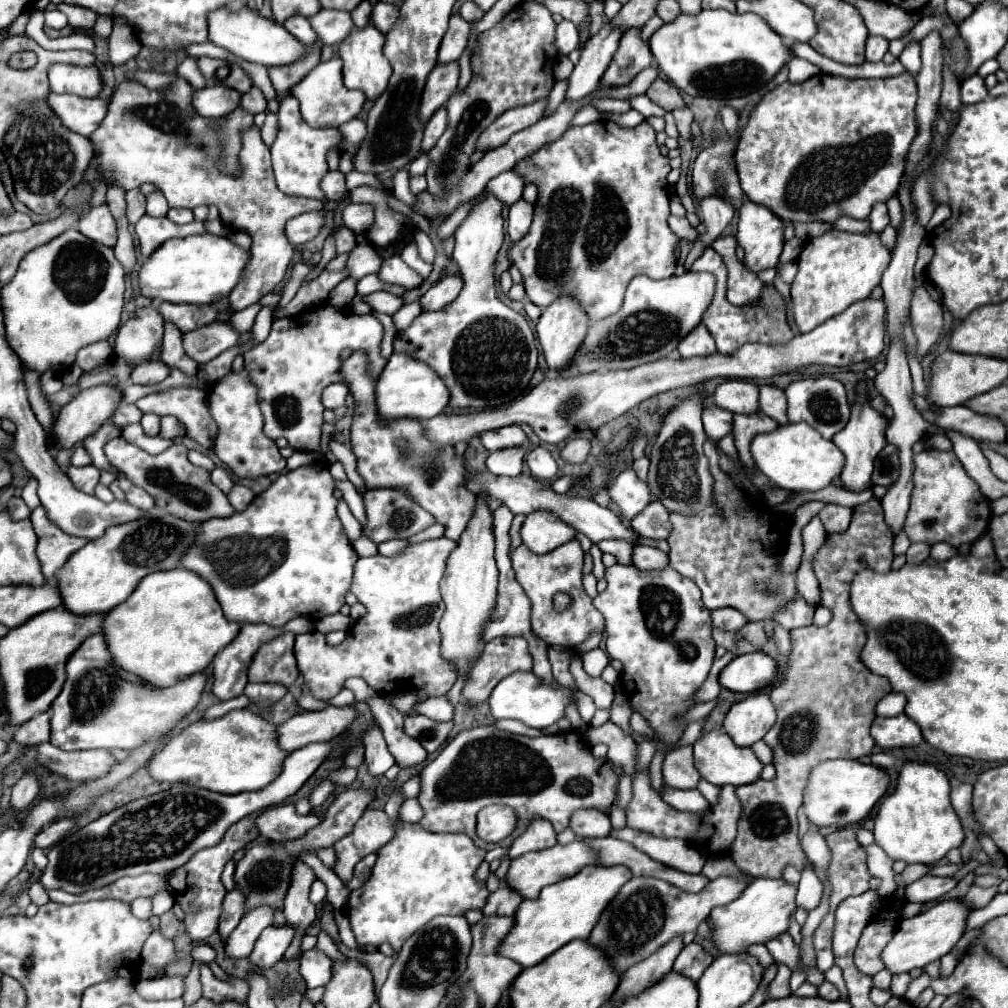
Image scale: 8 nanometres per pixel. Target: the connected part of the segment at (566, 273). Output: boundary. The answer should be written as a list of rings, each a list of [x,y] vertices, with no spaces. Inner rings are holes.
[[[597,121],[597,123],[583,125],[583,127],[573,127],[567,133],[563,133],[563,137],[557,139],[555,143],[543,145],[531,157],[525,157],[525,161],[519,161],[515,171],[523,179],[533,181],[539,187],[539,201],[535,205],[535,215],[533,217],[541,217],[541,221],[537,221],[537,223],[533,221],[529,233],[509,249],[509,261],[511,261],[511,265],[515,265],[521,271],[523,283],[525,283],[525,289],[527,289],[527,297],[535,305],[547,307],[547,305],[551,305],[551,301],[555,301],[555,297],[559,297],[559,293],[571,293],[573,297],[579,297],[579,301],[583,303],[583,309],[587,311],[589,319],[597,321],[597,319],[609,317],[611,313],[619,311],[619,305],[623,305],[623,293],[625,293],[631,277],[647,275],[647,277],[653,277],[653,279],[667,279],[667,277],[673,275],[673,271],[675,271],[673,247],[679,241],[679,237],[667,225],[667,217],[669,217],[669,187],[667,187],[665,177],[671,171],[671,167],[669,167],[669,157],[661,155],[659,147],[655,143],[655,131],[647,121],[643,121],[641,125],[637,125],[633,129],[621,129],[613,121]]]

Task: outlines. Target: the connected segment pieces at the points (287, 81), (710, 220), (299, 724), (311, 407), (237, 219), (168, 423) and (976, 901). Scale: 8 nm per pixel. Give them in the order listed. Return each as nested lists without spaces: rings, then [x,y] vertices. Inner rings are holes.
[[[319,41],[311,49],[315,49],[315,53],[311,53],[311,57],[307,57],[307,61],[299,61],[299,65],[269,69],[269,79],[271,79],[271,85],[277,95],[287,95],[291,91],[291,87],[297,85],[319,63],[319,55],[321,55]]]
[[[707,197],[705,201],[701,201],[699,207],[701,207],[701,215],[703,215],[703,223],[707,231],[699,235],[697,241],[701,241],[707,249],[723,233],[723,229],[731,223],[733,209],[731,205],[727,205],[727,201],[719,201],[719,197]]]
[[[353,705],[345,707],[325,707],[321,711],[305,711],[297,713],[289,721],[277,727],[279,747],[291,753],[309,743],[329,741],[343,733],[357,719],[357,711]]]
[[[327,303],[313,305],[297,319],[275,319],[265,343],[253,345],[245,357],[245,369],[259,393],[259,407],[265,417],[269,439],[285,437],[295,451],[319,451],[323,427],[321,391],[341,381],[341,349],[363,349],[369,355],[369,371],[379,375],[387,363],[381,357],[383,325],[373,315],[355,315],[351,309],[333,309]]]
[[[177,79],[171,87],[161,91],[147,89],[135,81],[123,81],[107,103],[103,125],[99,125],[89,141],[97,157],[97,171],[105,185],[117,185],[123,191],[129,191],[143,183],[153,183],[163,191],[169,207],[185,205],[185,209],[195,209],[197,205],[213,203],[219,207],[225,225],[251,235],[251,261],[243,281],[228,297],[232,310],[240,311],[257,303],[285,281],[295,251],[285,237],[285,223],[301,213],[323,209],[323,203],[317,199],[287,197],[277,189],[271,157],[267,153],[269,147],[261,141],[255,125],[242,133],[241,177],[227,177],[217,171],[213,159],[219,153],[219,139],[211,129],[213,119],[195,113],[191,105],[193,91],[195,89],[183,79]]]
[[[161,417],[161,437],[177,439],[181,435],[185,435],[185,429],[177,417]]]
[[[973,885],[971,889],[969,889],[969,893],[961,899],[965,905],[969,905],[971,909],[981,909],[981,907],[985,907],[993,897],[997,895],[997,887],[991,887],[991,889],[981,889],[981,887],[977,887],[977,885]]]

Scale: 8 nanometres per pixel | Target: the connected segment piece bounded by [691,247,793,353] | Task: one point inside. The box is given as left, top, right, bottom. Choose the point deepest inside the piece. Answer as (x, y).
(731, 326)

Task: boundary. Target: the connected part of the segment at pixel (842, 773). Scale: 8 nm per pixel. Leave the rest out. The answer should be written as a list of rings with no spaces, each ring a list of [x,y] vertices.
[[[849,759],[823,761],[809,775],[809,783],[803,791],[803,811],[809,823],[817,827],[847,827],[863,821],[875,803],[887,793],[887,787],[889,775],[875,765],[863,765]]]

